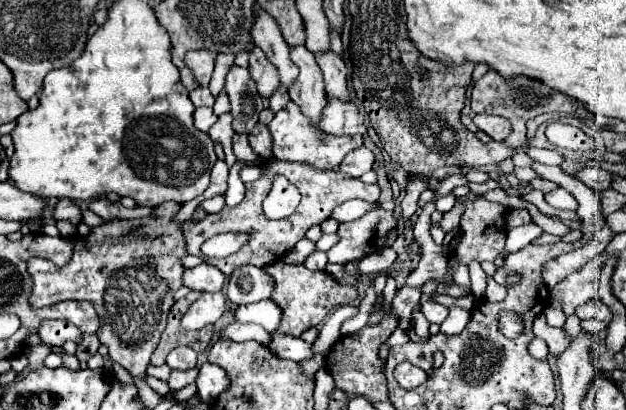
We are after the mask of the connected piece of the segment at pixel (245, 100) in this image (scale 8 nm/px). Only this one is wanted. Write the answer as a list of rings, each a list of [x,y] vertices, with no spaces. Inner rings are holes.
[[[231,65],[225,77],[225,91],[231,99],[231,115],[235,133],[251,133],[259,121],[259,113],[263,109],[263,101],[259,99],[259,91],[255,89],[255,81],[251,81],[249,69]]]

